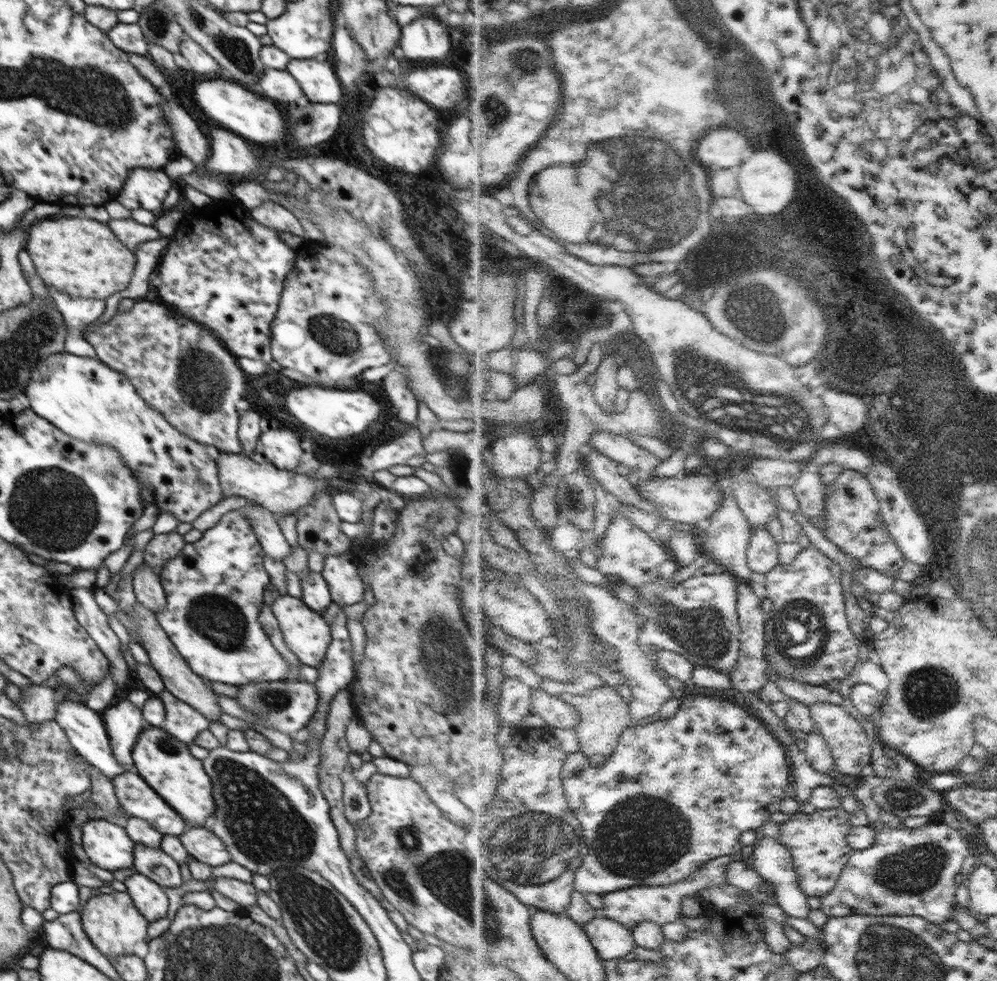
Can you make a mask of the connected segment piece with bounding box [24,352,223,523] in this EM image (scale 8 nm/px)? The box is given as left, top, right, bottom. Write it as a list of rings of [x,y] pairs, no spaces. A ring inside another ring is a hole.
[[[60,352],[38,362],[24,391],[29,398],[30,409],[52,422],[70,438],[112,446],[132,470],[140,488],[152,488],[154,503],[160,513],[170,512],[179,522],[191,523],[202,512],[223,500],[223,488],[219,481],[216,461],[208,455],[206,445],[172,427],[160,411],[148,405],[131,381],[120,371],[112,370],[112,367],[108,367],[98,357],[82,357]]]

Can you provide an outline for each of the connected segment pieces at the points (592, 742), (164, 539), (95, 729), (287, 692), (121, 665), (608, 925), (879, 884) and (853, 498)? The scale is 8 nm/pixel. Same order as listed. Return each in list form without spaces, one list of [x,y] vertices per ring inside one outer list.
[[[608,685],[606,688],[594,690],[590,696],[584,696],[582,704],[578,704],[576,709],[582,718],[581,724],[575,729],[581,750],[588,756],[592,766],[608,764],[619,750],[624,734],[634,725],[631,704],[618,694],[616,688]]]
[[[176,530],[156,534],[145,546],[144,561],[150,565],[150,568],[156,575],[160,576],[164,563],[168,559],[176,557],[184,545],[186,545],[184,537]]]
[[[67,701],[62,702],[58,706],[55,722],[62,727],[68,743],[72,746],[74,752],[83,760],[88,760],[91,766],[96,766],[106,778],[113,780],[116,776],[120,776],[120,774],[124,774],[124,772],[128,771],[124,769],[124,767],[120,767],[113,756],[110,740],[101,713],[90,710],[86,705]]]
[[[277,681],[248,684],[238,688],[240,692],[235,700],[249,714],[257,716],[261,720],[261,724],[270,725],[270,728],[289,736],[306,727],[309,719],[317,712],[319,693],[315,684],[305,681],[292,683]]]
[[[94,587],[91,589],[74,588],[70,592],[72,608],[76,614],[76,620],[80,626],[86,629],[92,640],[100,647],[112,666],[112,678],[117,687],[122,687],[128,682],[128,664],[120,650],[120,640],[108,625],[108,618],[104,611],[100,610],[94,600]]]
[[[598,915],[584,927],[605,961],[628,958],[637,947],[634,931],[610,917]]]
[[[880,820],[869,825],[878,830],[878,840],[874,846],[853,853],[835,890],[822,898],[822,910],[838,918],[854,914],[920,915],[937,925],[952,919],[956,907],[954,878],[962,868],[970,844],[956,830],[939,821],[916,829],[894,829]]]
[[[843,470],[837,483],[828,492],[828,512],[826,512],[826,516],[822,516],[826,524],[826,530],[823,531],[824,536],[833,544],[838,544],[838,547],[842,548],[842,552],[850,554],[850,558],[858,559],[862,566],[874,567],[884,574],[898,577],[902,566],[906,564],[907,554],[904,554],[899,542],[892,536],[884,518],[881,500],[876,494],[875,486],[872,484],[869,475],[859,470]]]

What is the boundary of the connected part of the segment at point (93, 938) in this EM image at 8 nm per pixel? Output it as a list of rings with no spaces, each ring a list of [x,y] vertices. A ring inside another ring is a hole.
[[[108,888],[94,890],[79,914],[86,936],[106,959],[134,955],[136,946],[145,940],[148,934],[148,919],[138,911],[126,891],[119,892]]]

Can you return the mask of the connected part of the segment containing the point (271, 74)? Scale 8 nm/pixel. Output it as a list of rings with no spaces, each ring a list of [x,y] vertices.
[[[265,69],[258,83],[260,83],[259,95],[264,98],[294,102],[300,106],[308,102],[302,87],[287,70]]]

